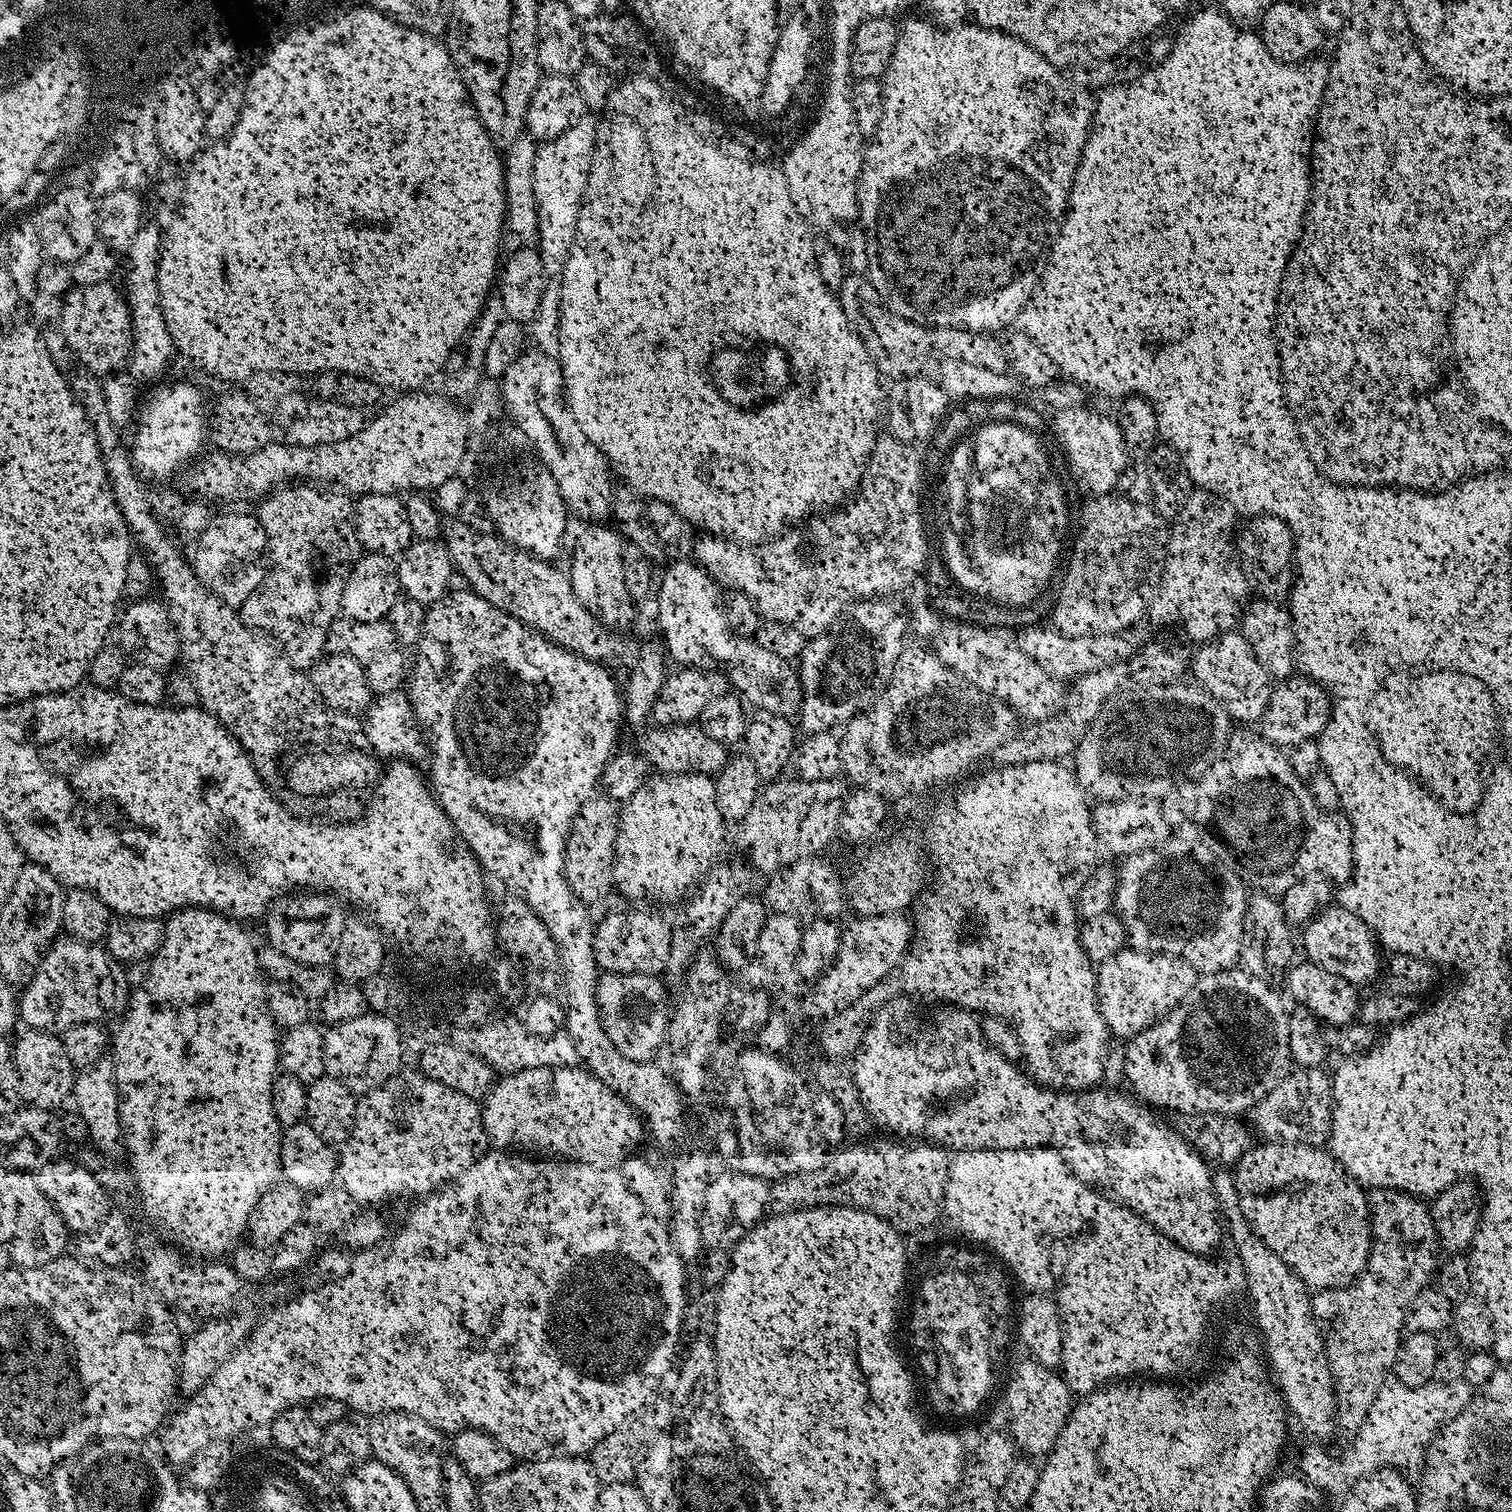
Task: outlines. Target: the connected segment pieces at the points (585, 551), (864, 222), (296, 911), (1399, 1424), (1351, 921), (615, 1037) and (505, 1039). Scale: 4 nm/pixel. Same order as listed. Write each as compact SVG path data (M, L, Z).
M592 522L584 526L572 548L570 579L574 594L578 602L587 604L592 613L613 630L628 630L636 620L638 608L637 601L630 598L630 590L626 590L625 547L626 541L615 527L604 522Z
M923 19L908 20L899 29L900 37L894 46L890 66L882 77L882 122L878 122L878 130L864 149L858 189L858 224L865 230L869 250L866 275L886 306L910 322L926 324L930 328L961 328L967 332L996 334L999 328L1019 321L1020 312L1031 298L1032 291L1040 285L1040 276L1048 265L1048 255L1068 210L1068 195L1092 125L1094 96L1089 89L1070 83L1061 69L1046 62L1038 50L1026 46L1026 42L1018 38L981 28L975 22L937 26L931 19Z
M300 890L295 894L285 895L268 909L267 943L274 950L282 950L286 958L294 958L294 962L306 962L306 966L328 966L338 954L338 944L342 942L342 930L346 919L345 905L337 897L319 890Z
M1395 1377L1385 1379L1375 1396L1374 1404L1357 1428L1350 1450L1340 1462L1328 1465L1323 1445L1308 1444L1299 1460L1297 1471L1308 1484L1322 1494L1343 1497L1362 1478L1380 1469L1394 1469L1409 1482L1419 1481L1424 1471L1425 1450L1428 1442L1445 1424L1457 1417L1469 1405L1476 1389L1462 1379L1433 1380L1422 1387L1408 1387Z
M1339 906L1321 908L1307 924L1303 925L1304 952L1309 961L1322 970L1330 970L1330 974L1338 974L1338 978L1346 978L1346 982L1357 986L1368 984L1379 977L1382 972L1382 952L1372 931L1358 918L1358 914L1350 914L1350 910Z
M604 972L598 978L596 1001L602 1026L610 1042L614 1042L614 1046L618 1046L618 1050L622 1050L626 1058L652 1062L665 1047L668 1038L670 1002L668 1006L668 992L664 989L662 981L660 976L617 972Z
M493 1018L483 1024L475 1025L471 1032L472 1041L470 1041L470 1047L472 1051L477 1052L490 1065L493 1073L496 1074L507 1074L509 1072L517 1072L518 1070L534 1070L538 1066L575 1068L580 1064L580 1055L577 1047L574 1046L574 1038L570 1038L567 1031L550 1034L546 1038L538 1038L538 1034L530 1034L530 1030L526 1030L523 1019L499 1020L499 1018Z

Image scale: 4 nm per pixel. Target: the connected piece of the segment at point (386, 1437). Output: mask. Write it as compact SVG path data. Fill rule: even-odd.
M383 1412L381 1416L371 1417L368 1433L372 1456L399 1472L412 1485L416 1499L421 1505L428 1506L435 1500L437 1503L437 1489L435 1492L430 1485L424 1484L423 1472L439 1473L445 1467L446 1440L442 1433L434 1426L430 1426L430 1422L422 1422L422 1418L405 1412Z

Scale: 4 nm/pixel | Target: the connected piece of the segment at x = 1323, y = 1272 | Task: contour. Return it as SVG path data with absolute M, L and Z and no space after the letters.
M1276 1141L1259 1144L1248 1148L1232 1172L1243 1217L1309 1289L1352 1284L1364 1272L1372 1248L1371 1216L1363 1185L1325 1147Z

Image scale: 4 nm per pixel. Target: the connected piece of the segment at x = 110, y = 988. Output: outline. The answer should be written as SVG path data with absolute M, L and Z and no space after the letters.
M57 938L46 950L34 978L23 987L18 996L18 1016L25 1029L33 1032L63 1034L66 1029L82 1022L108 1022L108 1019L124 1015L128 1006L130 983L125 965L108 953L100 944L87 944L71 938Z

